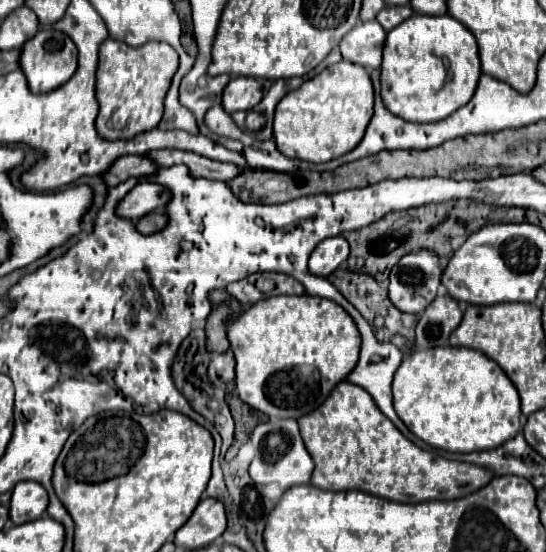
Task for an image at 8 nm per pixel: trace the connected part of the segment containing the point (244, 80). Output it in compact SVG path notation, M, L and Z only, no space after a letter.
M234 77L234 79L230 79L230 83L224 89L222 107L226 109L226 113L248 111L254 105L258 105L262 95L264 95L264 89L256 79L252 79L252 77Z

